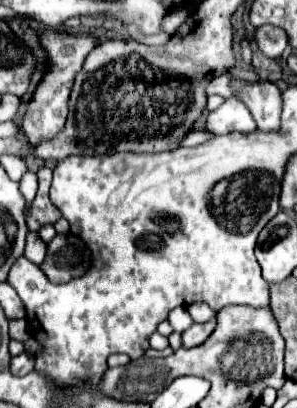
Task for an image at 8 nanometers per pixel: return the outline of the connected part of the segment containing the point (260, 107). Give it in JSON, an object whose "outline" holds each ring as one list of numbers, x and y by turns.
{"outline":[[239,78,231,80,233,96,239,98,251,112,259,130,279,128,281,116,281,90,269,80,245,82]]}

